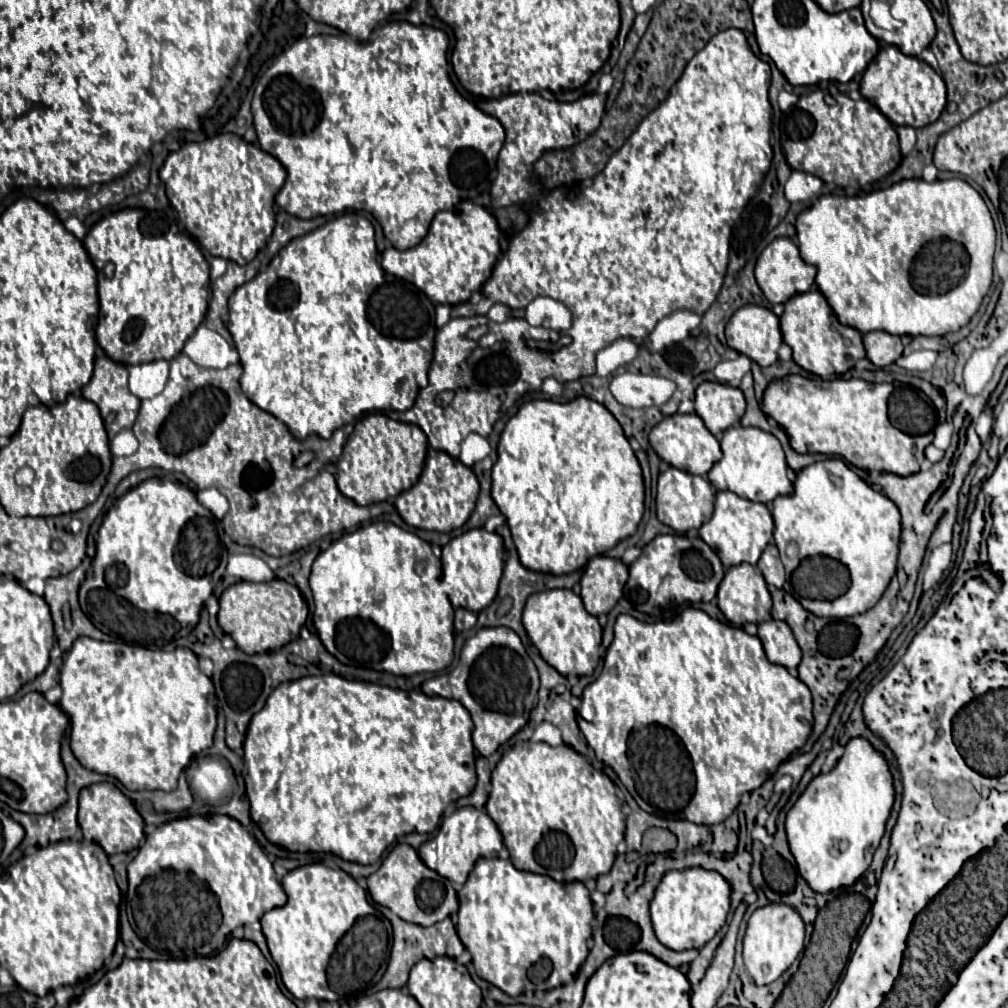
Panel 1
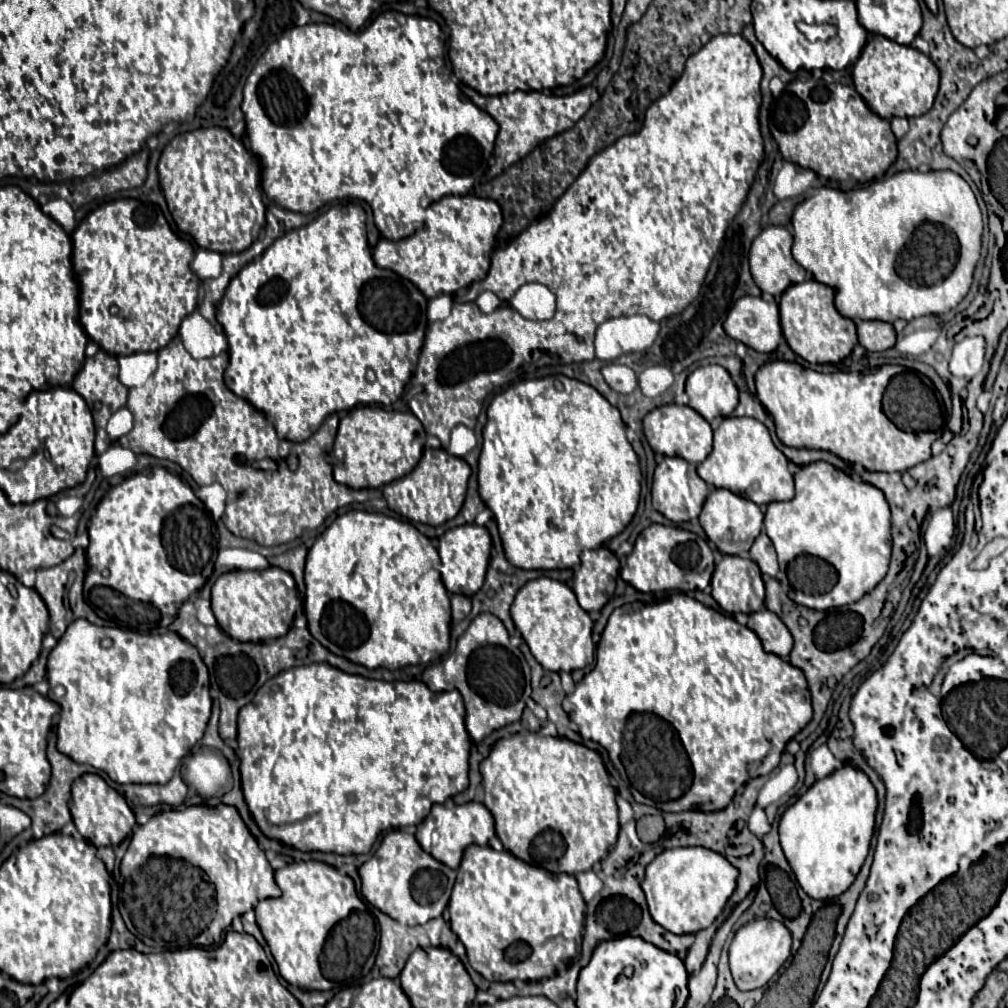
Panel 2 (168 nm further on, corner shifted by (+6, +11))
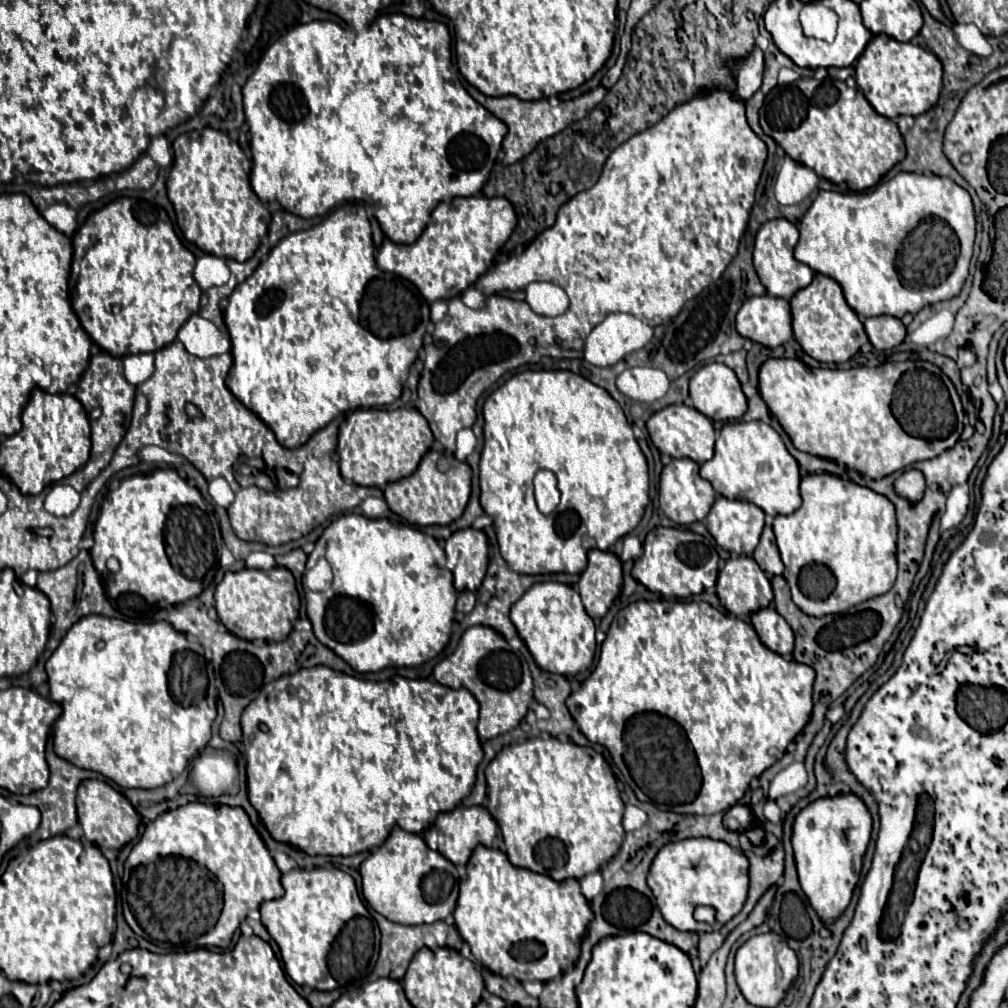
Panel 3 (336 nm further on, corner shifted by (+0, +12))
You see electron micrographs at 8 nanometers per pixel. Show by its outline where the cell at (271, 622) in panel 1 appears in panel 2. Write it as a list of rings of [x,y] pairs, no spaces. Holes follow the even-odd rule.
[[[281,568],[233,570],[219,576],[211,588],[211,608],[217,624],[239,642],[261,642],[285,636],[301,605],[293,577]]]

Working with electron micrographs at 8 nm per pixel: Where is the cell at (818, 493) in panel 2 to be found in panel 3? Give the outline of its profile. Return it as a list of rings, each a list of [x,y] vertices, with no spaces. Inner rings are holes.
[[[829,473],[805,475],[801,479],[801,497],[803,497],[803,505],[797,511],[793,511],[791,515],[777,515],[773,519],[773,533],[777,537],[777,547],[781,551],[781,559],[785,566],[783,577],[787,579],[787,583],[791,587],[793,603],[807,615],[821,617],[827,613],[846,613],[849,607],[889,591],[897,577],[895,505],[885,495],[875,493],[869,487],[861,487],[853,481],[841,479],[837,475],[829,475]]]

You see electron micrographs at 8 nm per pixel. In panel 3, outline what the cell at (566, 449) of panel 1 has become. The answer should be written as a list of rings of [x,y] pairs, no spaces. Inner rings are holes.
[[[521,371],[517,375],[513,375],[505,385],[501,385],[497,391],[493,391],[485,405],[483,405],[483,415],[485,415],[485,445],[483,445],[483,453],[481,453],[481,507],[485,509],[485,513],[493,519],[495,525],[495,533],[497,533],[497,541],[499,541],[499,549],[503,559],[509,563],[509,567],[513,567],[513,571],[517,573],[527,573],[527,575],[537,575],[537,573],[581,573],[585,569],[585,559],[587,559],[587,551],[597,547],[601,551],[609,549],[617,539],[621,539],[623,535],[627,535],[629,531],[633,531],[645,511],[645,505],[649,503],[649,475],[647,475],[647,461],[645,455],[641,453],[635,437],[633,437],[633,429],[623,413],[623,409],[619,407],[619,403],[601,387],[593,385],[591,381],[587,381],[581,375],[575,375],[571,371]],[[541,469],[549,469],[555,477],[557,477],[557,489],[561,491],[561,503],[557,505],[557,509],[551,515],[543,515],[537,509],[535,497],[533,497],[533,477],[537,475],[537,471]]]

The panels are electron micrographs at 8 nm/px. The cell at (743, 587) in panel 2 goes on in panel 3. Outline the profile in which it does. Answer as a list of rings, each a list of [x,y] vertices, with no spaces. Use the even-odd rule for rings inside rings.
[[[733,557],[719,571],[717,595],[721,605],[733,615],[751,615],[768,607],[773,589],[766,573],[753,557]]]

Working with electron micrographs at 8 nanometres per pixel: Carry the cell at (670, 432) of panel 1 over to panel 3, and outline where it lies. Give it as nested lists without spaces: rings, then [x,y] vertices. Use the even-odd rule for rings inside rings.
[[[669,405],[657,413],[653,413],[647,421],[647,431],[653,441],[653,445],[669,455],[669,457],[689,457],[695,463],[705,463],[713,457],[713,447],[715,447],[715,429],[711,419],[707,419],[703,413],[699,413],[693,407],[687,405]]]

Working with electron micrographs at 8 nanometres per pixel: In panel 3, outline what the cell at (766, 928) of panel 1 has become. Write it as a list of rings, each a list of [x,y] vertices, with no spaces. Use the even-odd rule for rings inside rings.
[[[775,931],[753,935],[737,949],[737,955],[735,955],[735,977],[737,977],[739,989],[749,1003],[759,1007],[775,1007],[783,999],[785,989],[797,977],[797,971],[799,971],[797,953]]]

